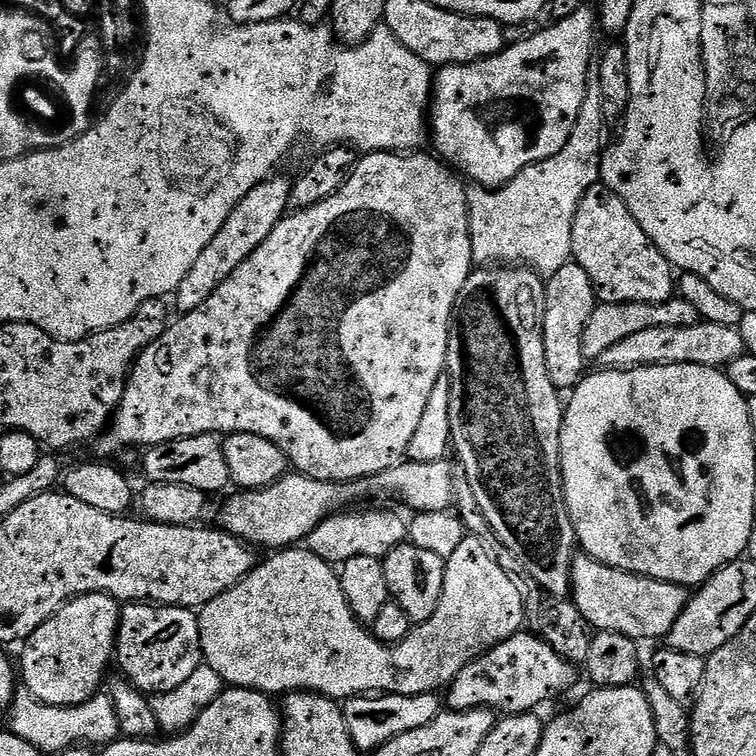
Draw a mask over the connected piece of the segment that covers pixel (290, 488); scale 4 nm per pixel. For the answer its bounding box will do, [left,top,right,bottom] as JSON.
[219,460,452,550]

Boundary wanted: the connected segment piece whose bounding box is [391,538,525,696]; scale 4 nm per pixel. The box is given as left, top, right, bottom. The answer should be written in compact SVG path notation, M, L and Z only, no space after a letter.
M466 538L452 557L446 560L444 594L436 611L436 617L419 625L397 646L392 646L392 693L394 696L421 696L447 689L460 671L473 664L480 656L486 656L492 648L516 636L524 625L524 596L512 576L483 548L476 538Z

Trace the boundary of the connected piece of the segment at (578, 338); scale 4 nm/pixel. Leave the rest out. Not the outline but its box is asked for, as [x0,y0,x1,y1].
[544,262,598,392]

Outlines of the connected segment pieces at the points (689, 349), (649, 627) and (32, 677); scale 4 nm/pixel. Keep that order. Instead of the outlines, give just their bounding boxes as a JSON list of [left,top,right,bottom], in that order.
[[602,322,746,371],[572,554,691,642],[18,592,120,707]]

